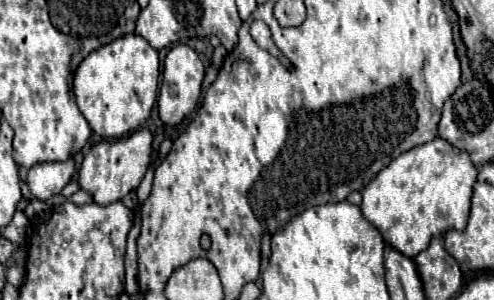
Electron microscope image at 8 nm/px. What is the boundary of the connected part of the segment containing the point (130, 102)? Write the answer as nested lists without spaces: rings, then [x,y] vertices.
[[[130,33],[84,57],[74,71],[72,91],[92,131],[104,139],[118,139],[130,131],[136,131],[148,119],[156,101],[158,77],[158,51],[152,49],[140,35]]]

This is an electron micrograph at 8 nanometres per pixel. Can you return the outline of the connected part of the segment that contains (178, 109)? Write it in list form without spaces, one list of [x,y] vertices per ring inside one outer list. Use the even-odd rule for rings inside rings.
[[[174,45],[166,59],[162,71],[162,85],[158,93],[158,115],[166,125],[180,125],[192,111],[196,111],[200,95],[202,95],[202,79],[204,79],[204,63],[198,53],[188,45]]]

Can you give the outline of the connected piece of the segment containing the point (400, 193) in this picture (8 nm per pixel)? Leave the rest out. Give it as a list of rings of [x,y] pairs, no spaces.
[[[436,137],[434,141],[392,159],[360,191],[362,217],[380,231],[386,245],[412,259],[428,247],[432,237],[442,235],[448,229],[462,231],[466,227],[476,175],[466,151],[458,151]]]

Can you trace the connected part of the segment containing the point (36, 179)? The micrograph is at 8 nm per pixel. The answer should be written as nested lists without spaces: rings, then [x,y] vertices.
[[[74,161],[66,163],[38,163],[28,169],[26,185],[32,193],[32,199],[50,199],[60,193],[64,185],[74,175]]]

